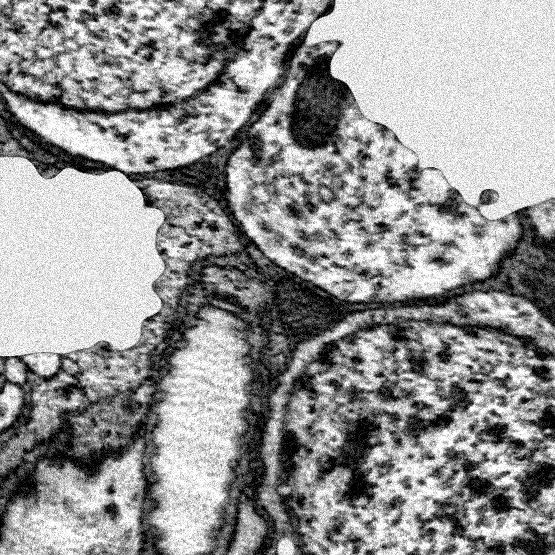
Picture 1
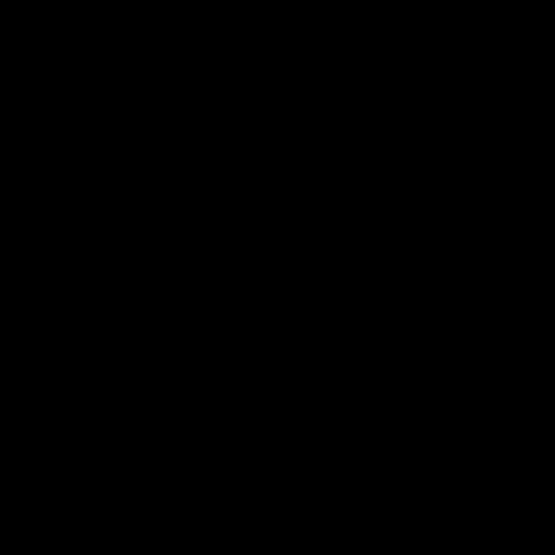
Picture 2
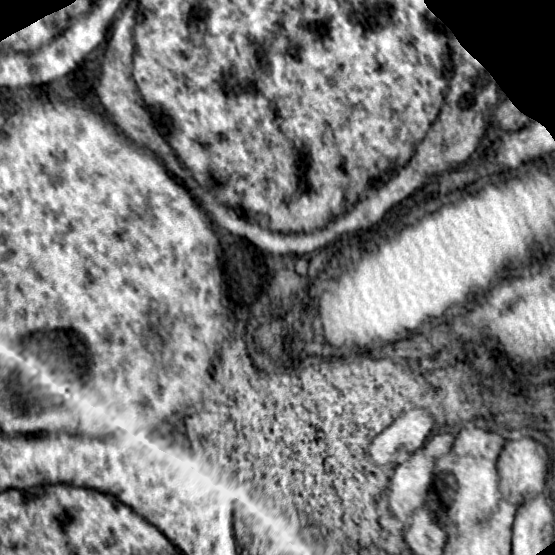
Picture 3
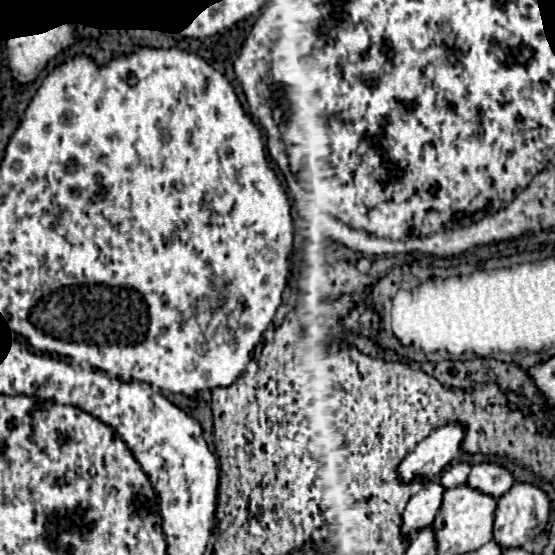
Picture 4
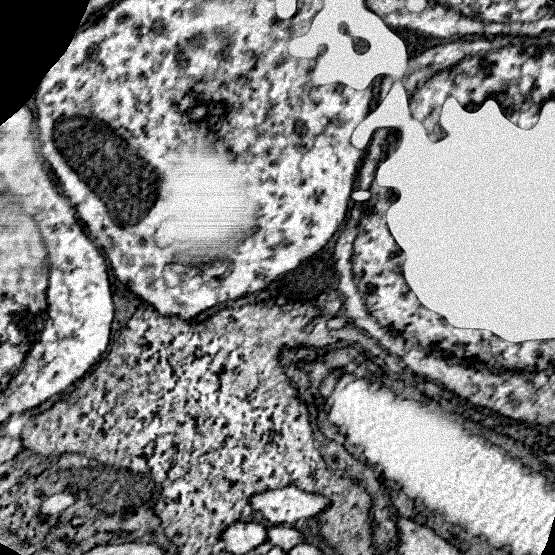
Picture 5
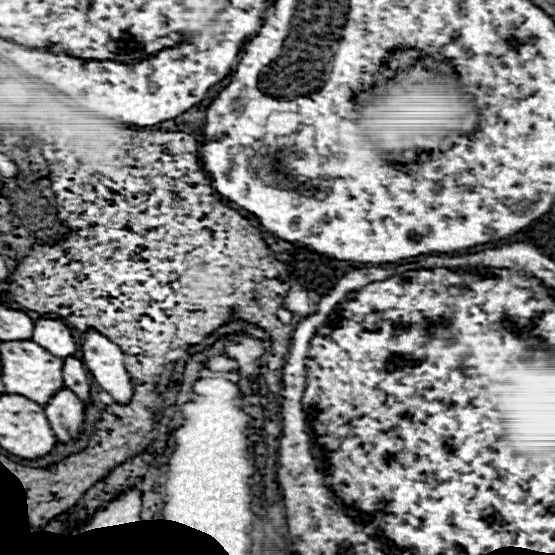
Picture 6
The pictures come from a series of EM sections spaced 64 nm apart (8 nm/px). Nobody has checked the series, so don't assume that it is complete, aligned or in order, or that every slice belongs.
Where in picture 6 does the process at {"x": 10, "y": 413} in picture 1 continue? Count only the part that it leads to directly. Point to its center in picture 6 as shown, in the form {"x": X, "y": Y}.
{"x": 65, "y": 411}

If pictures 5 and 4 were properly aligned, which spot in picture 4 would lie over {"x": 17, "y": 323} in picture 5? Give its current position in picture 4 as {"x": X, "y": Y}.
{"x": 133, "y": 508}

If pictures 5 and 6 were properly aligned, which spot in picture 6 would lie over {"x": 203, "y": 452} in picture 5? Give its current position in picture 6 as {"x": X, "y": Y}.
{"x": 105, "y": 255}

